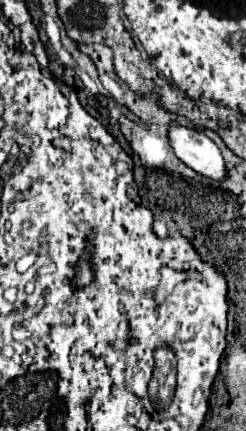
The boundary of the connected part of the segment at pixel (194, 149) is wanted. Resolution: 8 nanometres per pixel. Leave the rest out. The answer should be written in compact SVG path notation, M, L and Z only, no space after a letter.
M178 122L168 124L168 140L174 154L192 170L212 180L222 180L226 176L222 154L218 146L204 134Z

